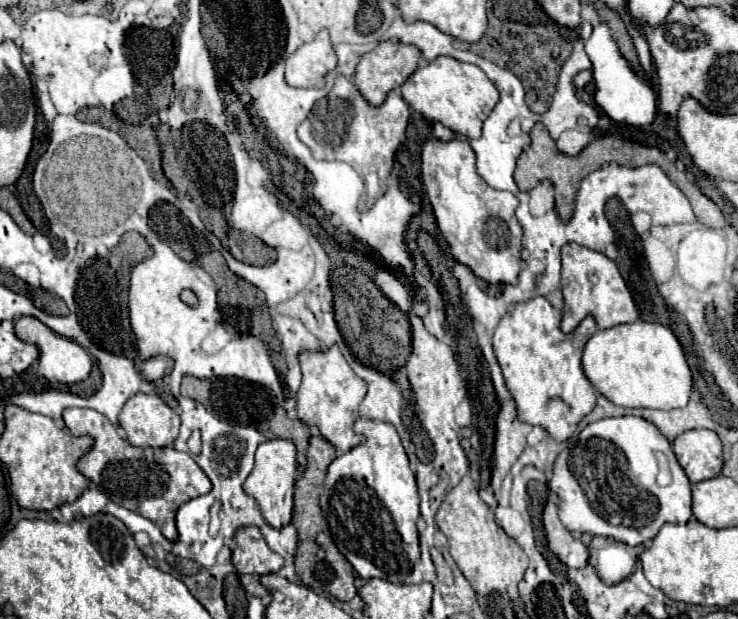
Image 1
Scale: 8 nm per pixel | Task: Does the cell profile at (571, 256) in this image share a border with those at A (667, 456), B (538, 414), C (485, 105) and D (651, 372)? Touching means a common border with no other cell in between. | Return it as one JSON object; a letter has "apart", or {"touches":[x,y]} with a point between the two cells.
{"A":"apart","B":{"touches":[578,325]},"C":"apart","D":{"touches":[617,325]}}

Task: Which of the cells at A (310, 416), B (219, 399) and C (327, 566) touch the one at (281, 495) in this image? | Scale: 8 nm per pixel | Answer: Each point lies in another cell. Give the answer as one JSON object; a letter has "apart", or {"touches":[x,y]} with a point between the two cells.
{"A":"apart","B":{"touches":[295,449]},"C":{"touches":[292,498]}}

